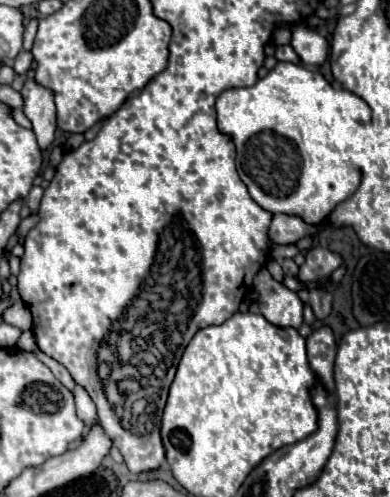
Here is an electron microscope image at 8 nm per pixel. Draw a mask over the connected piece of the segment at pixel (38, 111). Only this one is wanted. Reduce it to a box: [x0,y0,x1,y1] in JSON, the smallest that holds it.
[21,81,55,151]

